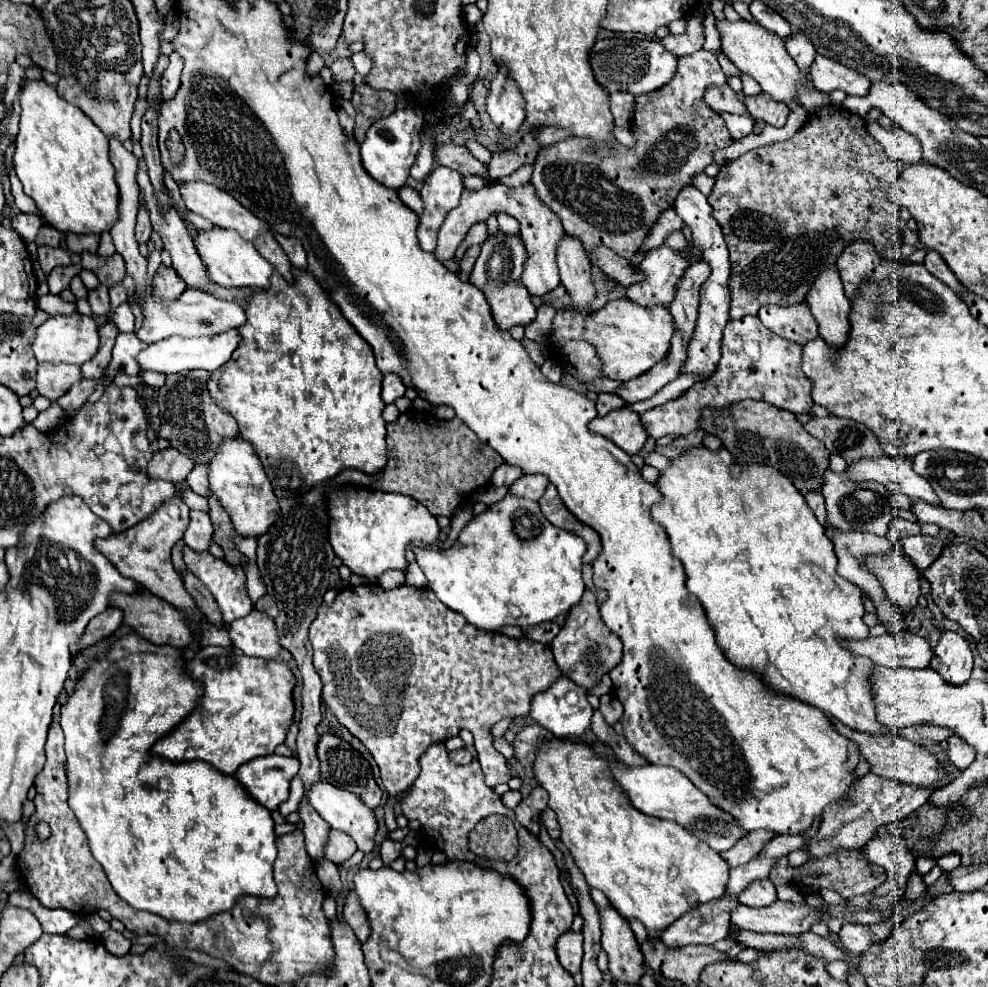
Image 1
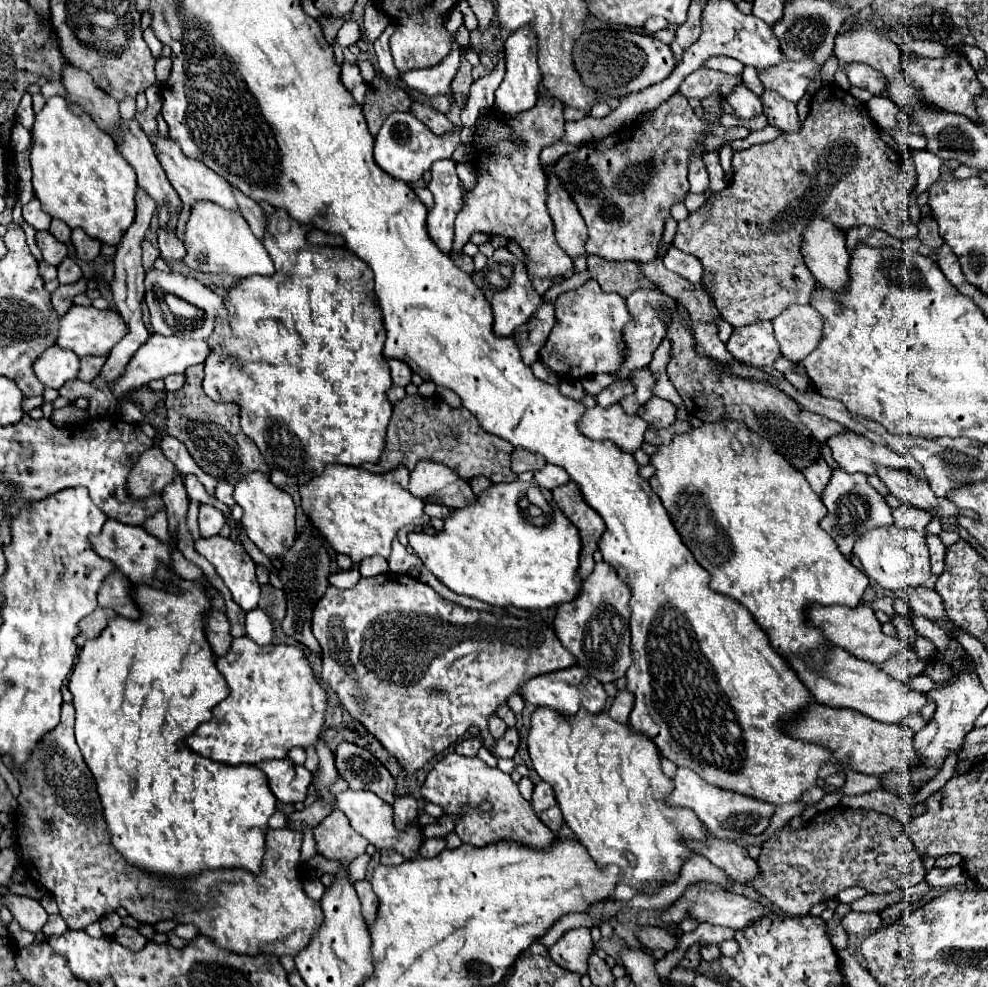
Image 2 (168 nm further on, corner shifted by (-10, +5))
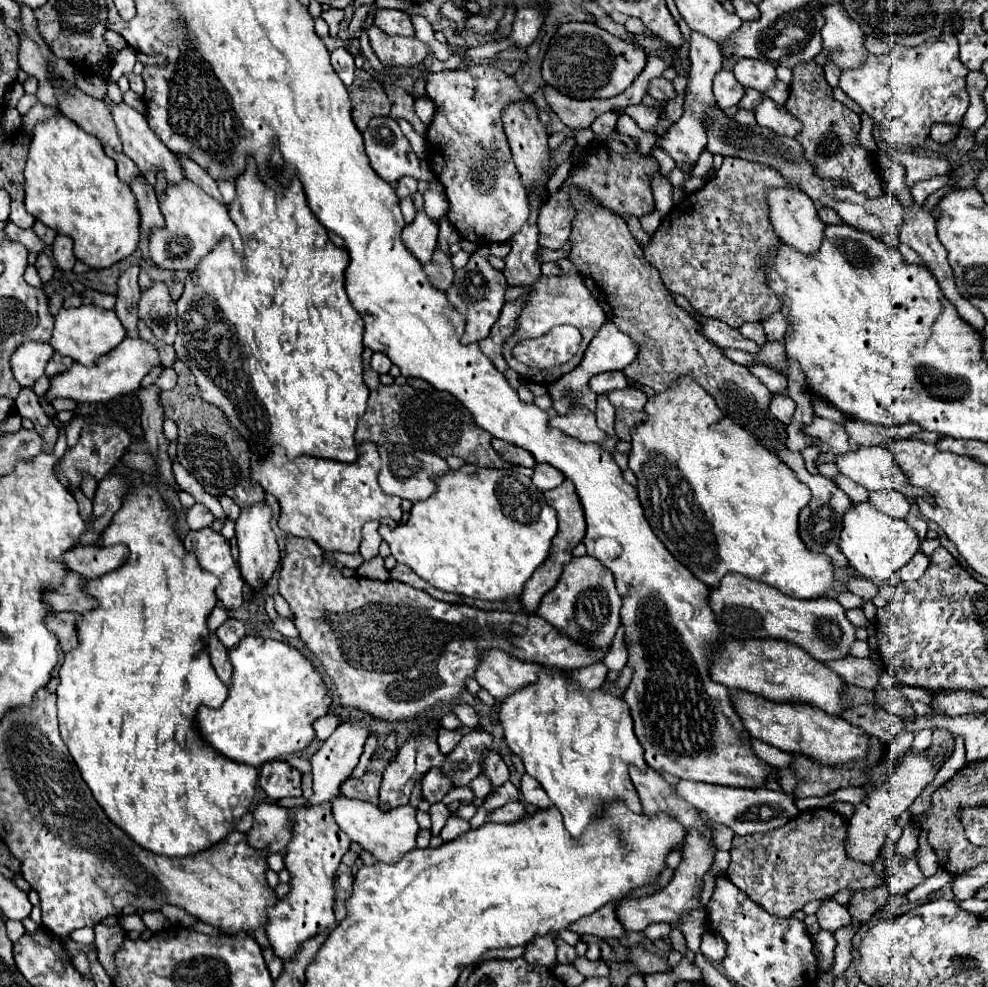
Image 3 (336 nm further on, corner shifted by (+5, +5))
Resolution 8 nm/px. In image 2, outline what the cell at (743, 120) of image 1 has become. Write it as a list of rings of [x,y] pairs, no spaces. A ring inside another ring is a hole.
[[[739,85],[731,95],[727,95],[727,101],[735,109],[735,115],[739,119],[753,119],[757,115],[763,115],[761,99],[751,93],[745,85]]]

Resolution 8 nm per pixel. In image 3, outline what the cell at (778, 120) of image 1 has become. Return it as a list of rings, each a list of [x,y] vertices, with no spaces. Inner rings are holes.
[[[768,97],[754,109],[754,113],[756,113],[756,121],[762,127],[768,127],[780,135],[796,137],[802,129],[802,123],[796,117],[792,117],[792,113],[788,113],[784,105],[776,105]]]

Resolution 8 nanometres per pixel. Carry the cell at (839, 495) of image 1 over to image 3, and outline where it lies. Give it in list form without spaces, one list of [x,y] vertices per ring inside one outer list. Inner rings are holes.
[[[780,449],[778,457],[796,473],[796,477],[810,487],[812,491],[812,499],[810,503],[800,511],[800,519],[798,519],[798,533],[800,533],[800,539],[804,541],[804,545],[808,545],[810,551],[816,551],[816,553],[824,553],[830,563],[834,567],[846,567],[848,561],[846,557],[842,555],[842,551],[838,549],[838,539],[840,539],[840,531],[842,531],[842,517],[844,513],[852,507],[852,501],[848,499],[848,495],[844,491],[840,491],[830,479],[822,477],[822,475],[810,475],[804,467],[804,459],[800,453],[792,453],[790,449]]]

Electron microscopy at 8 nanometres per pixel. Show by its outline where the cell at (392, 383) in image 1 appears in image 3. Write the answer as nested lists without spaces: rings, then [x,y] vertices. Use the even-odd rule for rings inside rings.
[[[374,353],[372,355],[372,369],[376,373],[388,373],[390,367],[392,367],[392,361],[388,361],[388,357],[384,353]]]

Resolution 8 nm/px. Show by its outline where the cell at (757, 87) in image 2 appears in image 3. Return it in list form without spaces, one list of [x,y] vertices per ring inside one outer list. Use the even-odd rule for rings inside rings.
[[[746,89],[746,95],[742,97],[742,101],[738,103],[740,109],[756,109],[756,105],[760,103],[760,99],[764,99],[764,95],[760,91],[754,89]]]

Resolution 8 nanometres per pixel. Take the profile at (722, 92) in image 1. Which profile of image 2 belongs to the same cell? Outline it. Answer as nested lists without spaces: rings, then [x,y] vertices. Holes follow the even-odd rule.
[[[701,67],[681,83],[679,93],[693,99],[705,99],[709,95],[727,97],[737,85],[741,85],[741,77]]]

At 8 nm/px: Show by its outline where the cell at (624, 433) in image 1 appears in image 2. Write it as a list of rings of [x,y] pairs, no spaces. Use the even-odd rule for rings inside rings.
[[[611,405],[607,409],[593,407],[587,409],[579,421],[579,429],[583,435],[591,435],[595,439],[611,439],[623,451],[635,453],[645,443],[647,423],[639,415],[627,415],[623,407]]]

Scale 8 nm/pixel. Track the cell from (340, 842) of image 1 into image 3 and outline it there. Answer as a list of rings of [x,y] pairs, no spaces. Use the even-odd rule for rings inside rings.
[[[332,801],[312,807],[296,807],[296,825],[292,827],[292,841],[282,851],[284,867],[290,871],[290,891],[276,905],[268,907],[266,937],[274,953],[288,961],[294,957],[302,941],[314,937],[324,929],[334,929],[334,873],[342,855],[350,849],[350,837],[336,825],[332,817]]]

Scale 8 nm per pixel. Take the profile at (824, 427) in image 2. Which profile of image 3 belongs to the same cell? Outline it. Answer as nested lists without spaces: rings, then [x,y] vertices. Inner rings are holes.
[[[774,395],[772,401],[770,401],[770,411],[772,411],[772,415],[774,415],[780,423],[784,423],[784,425],[788,425],[788,423],[792,421],[794,407],[796,407],[796,403],[794,403],[788,395]]]

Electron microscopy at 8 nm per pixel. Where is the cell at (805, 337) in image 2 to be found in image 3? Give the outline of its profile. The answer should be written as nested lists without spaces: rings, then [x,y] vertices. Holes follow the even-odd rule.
[[[772,313],[768,319],[762,321],[762,325],[764,325],[764,331],[766,331],[768,341],[782,341],[784,339],[784,333],[788,329],[786,317],[782,313]]]

